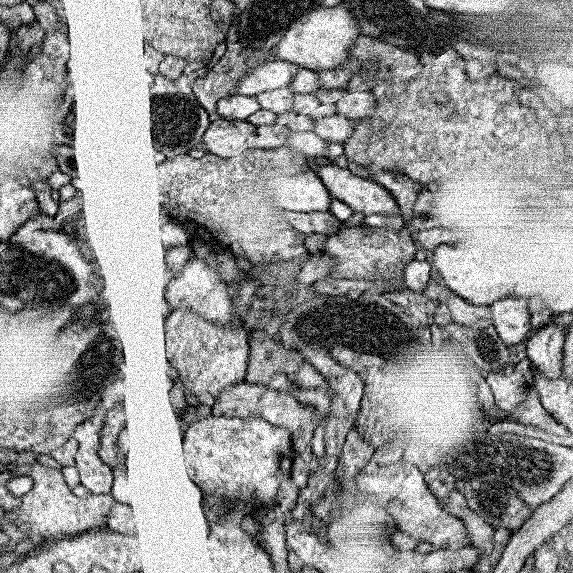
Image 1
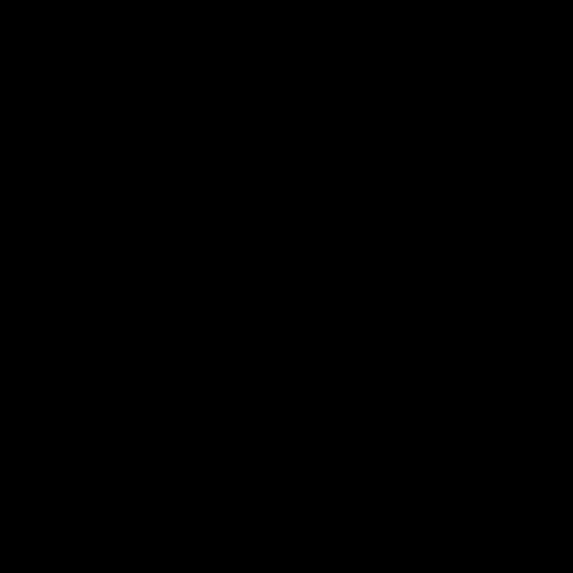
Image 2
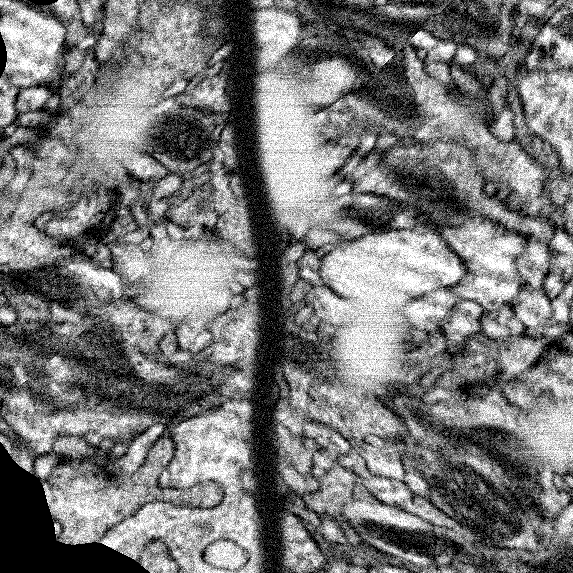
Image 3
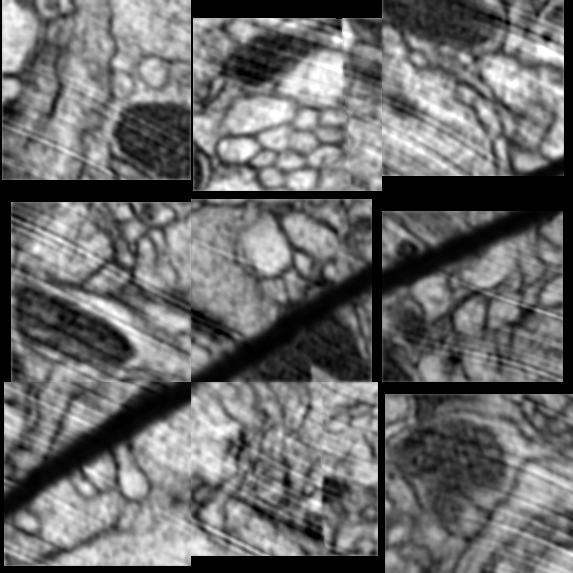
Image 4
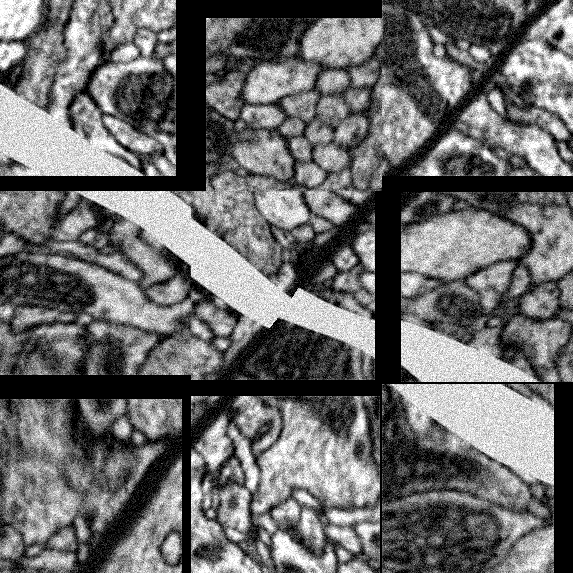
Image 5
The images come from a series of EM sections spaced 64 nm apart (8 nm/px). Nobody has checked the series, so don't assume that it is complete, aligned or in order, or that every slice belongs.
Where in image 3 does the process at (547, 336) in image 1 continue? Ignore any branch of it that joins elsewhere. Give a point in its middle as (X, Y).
(501, 324)

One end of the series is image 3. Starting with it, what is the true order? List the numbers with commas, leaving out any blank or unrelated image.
3, 5, 4, 1

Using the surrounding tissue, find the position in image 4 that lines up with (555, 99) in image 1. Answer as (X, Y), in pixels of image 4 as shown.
(496, 97)

